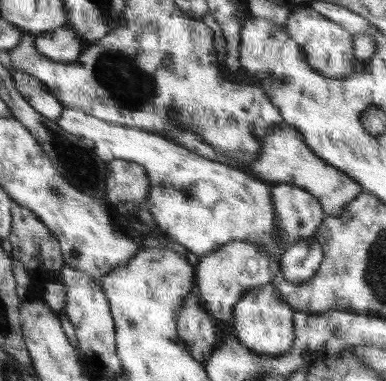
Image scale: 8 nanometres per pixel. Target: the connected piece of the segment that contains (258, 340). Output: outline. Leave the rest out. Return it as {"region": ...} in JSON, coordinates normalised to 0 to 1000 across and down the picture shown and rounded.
{"region":[[[702,740],[648,756],[604,806],[604,864],[624,906],[655,927],[705,937],[741,929],[762,898],[759,819],[749,795],[731,782]]]}

